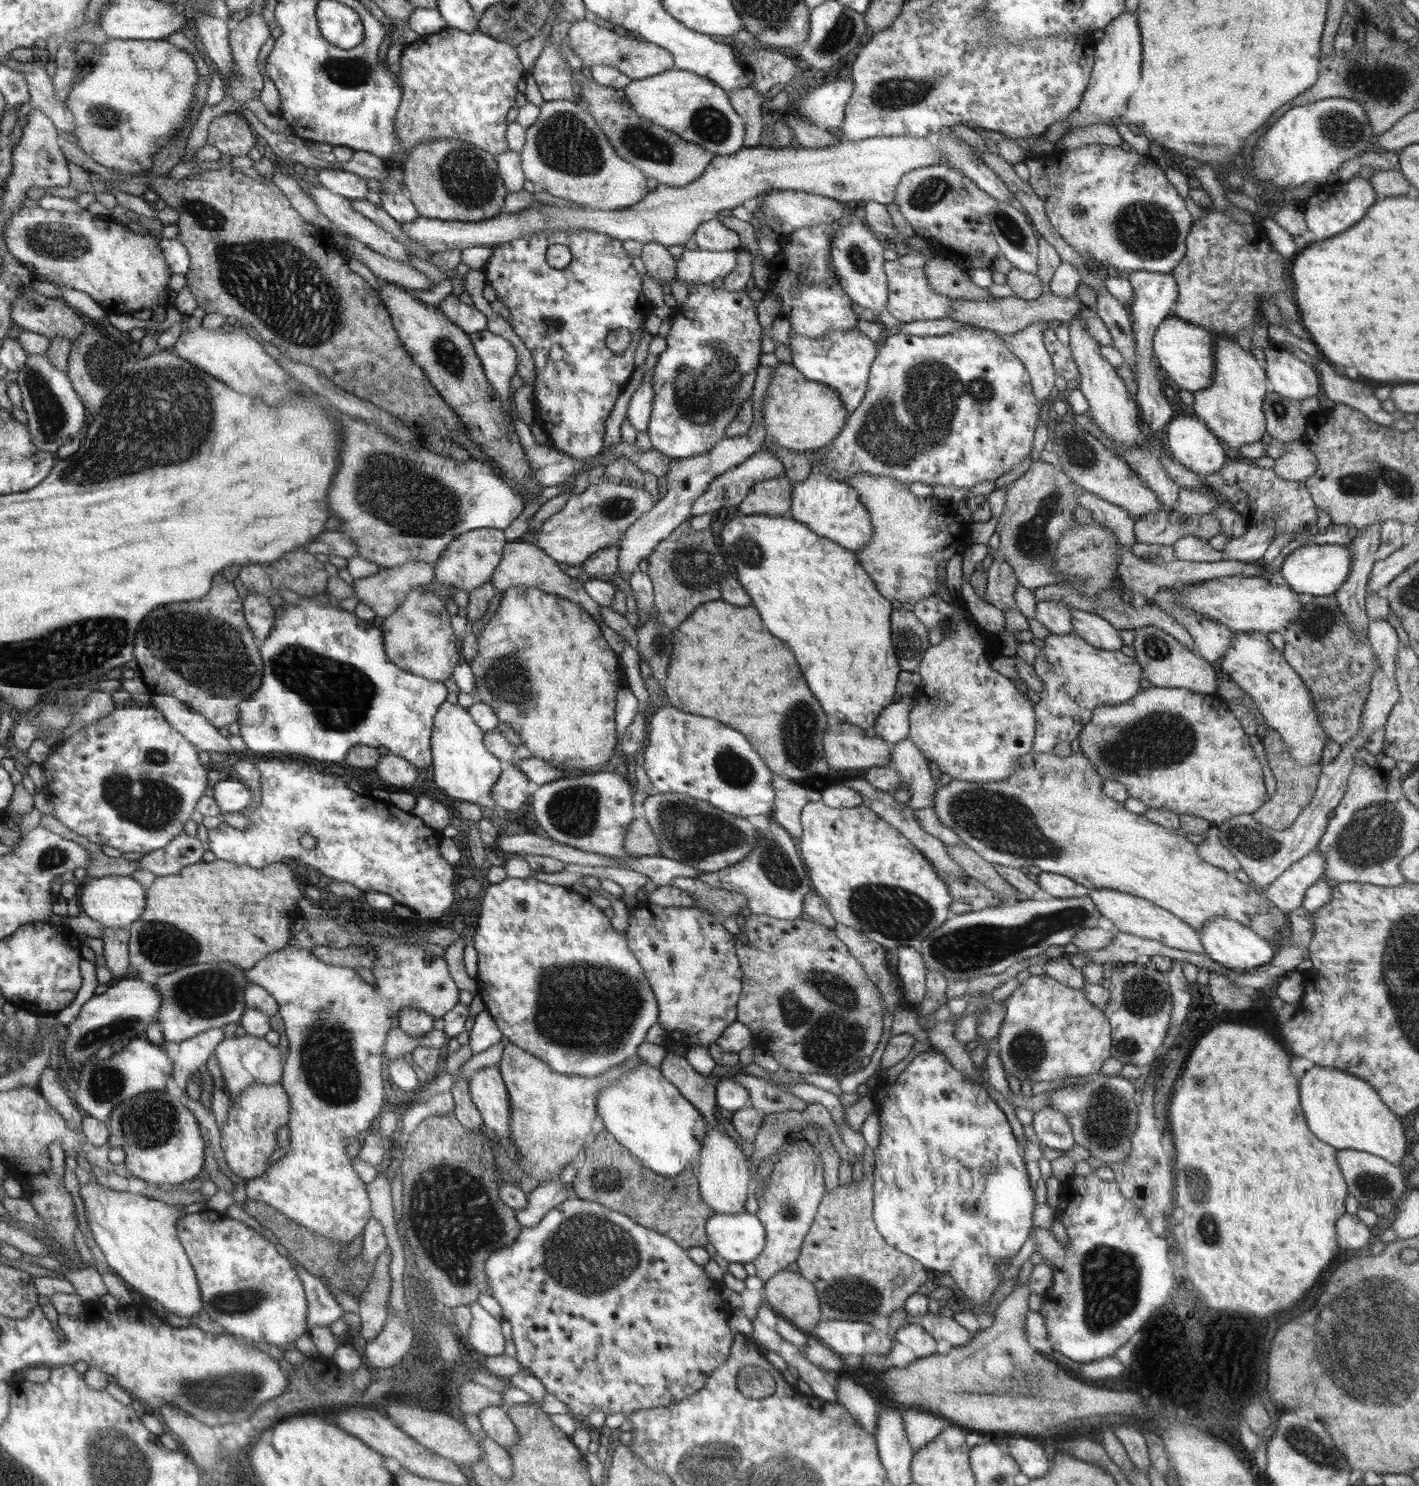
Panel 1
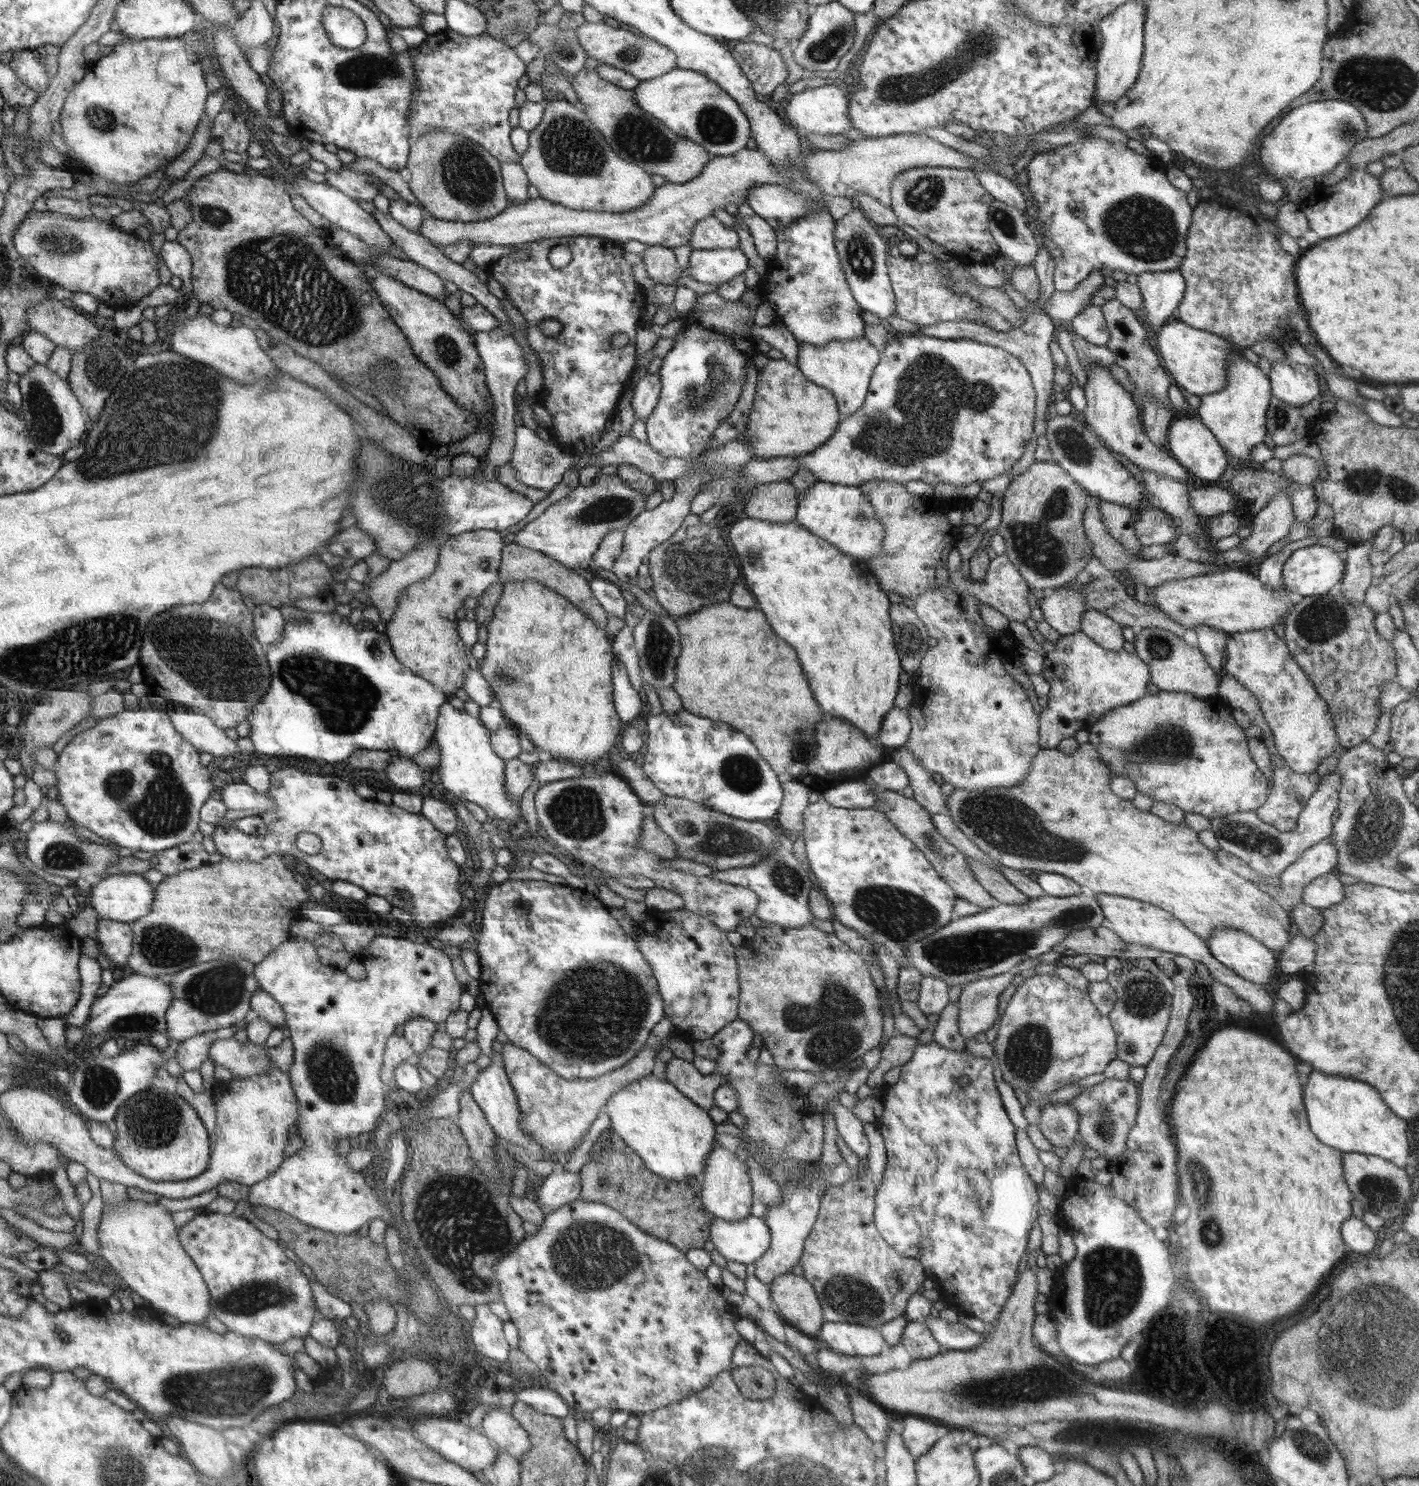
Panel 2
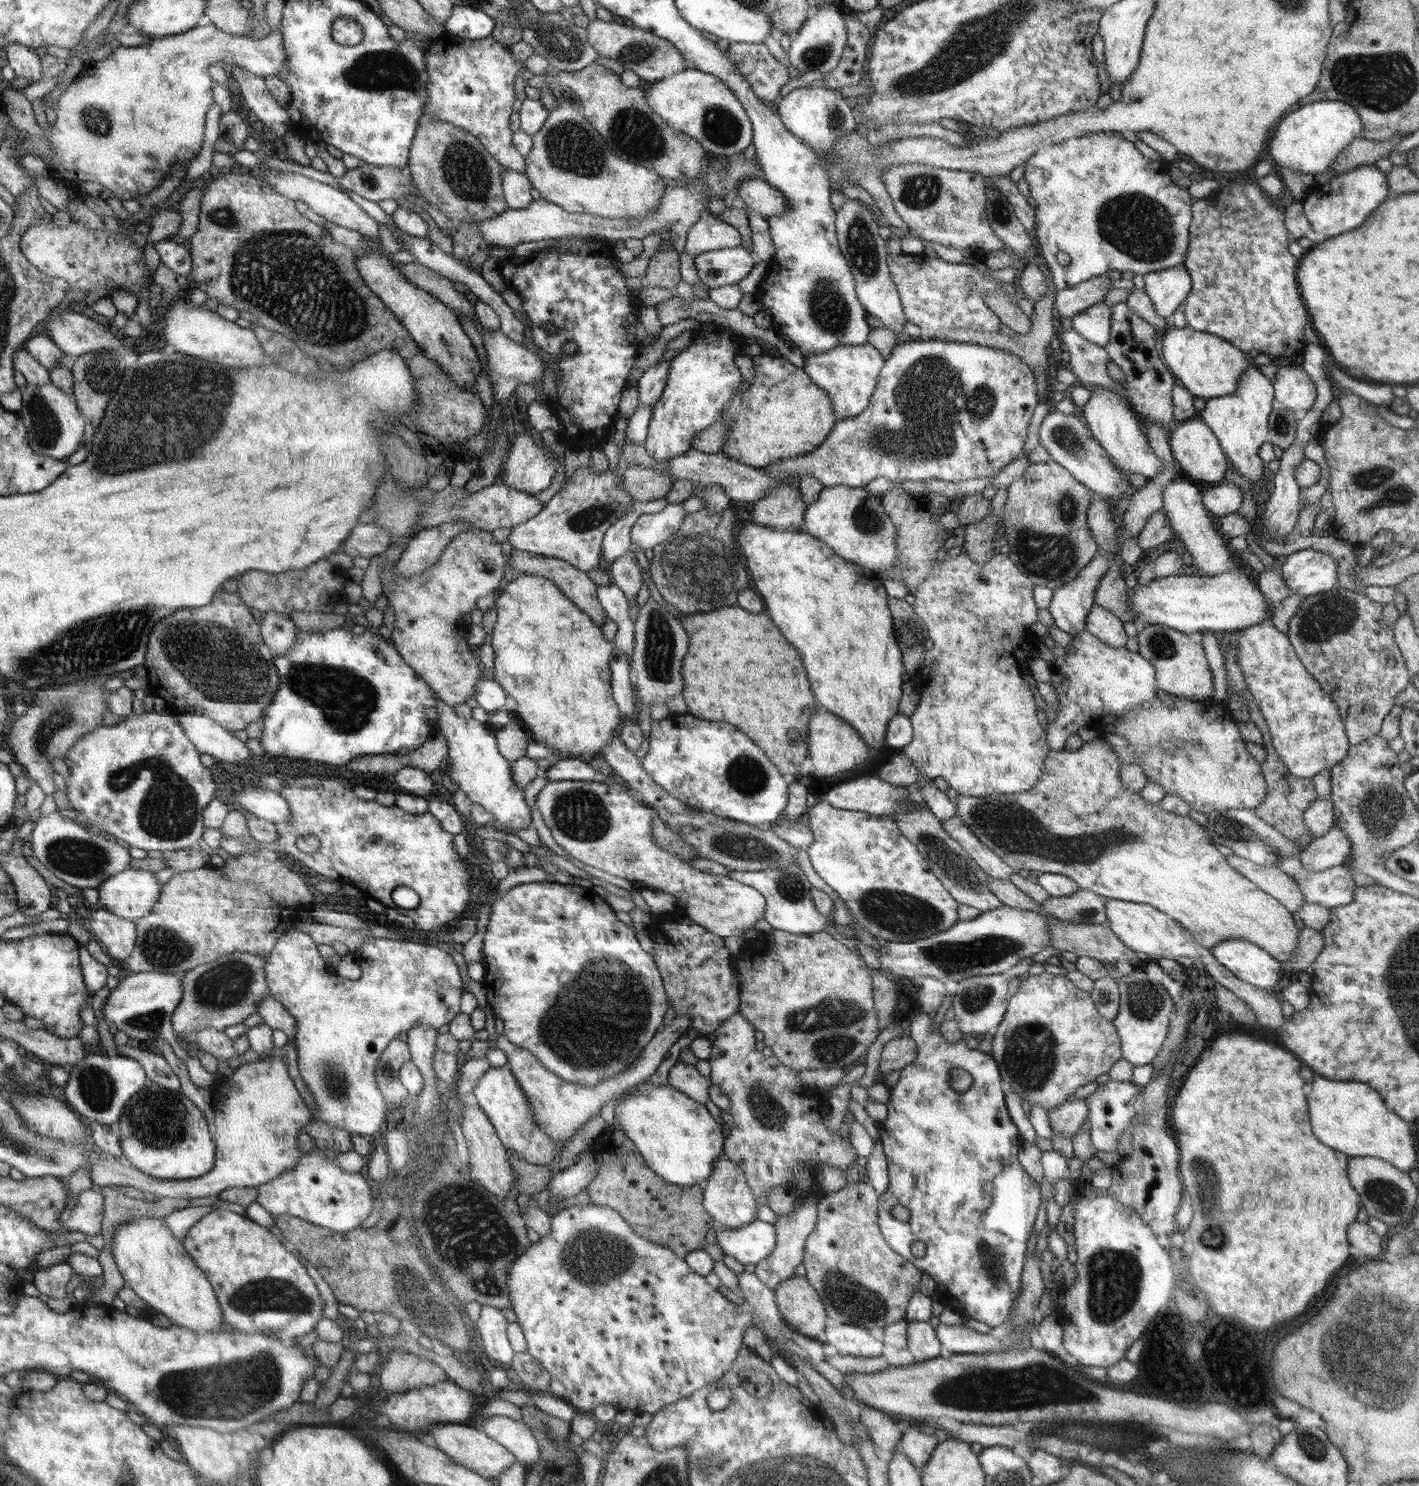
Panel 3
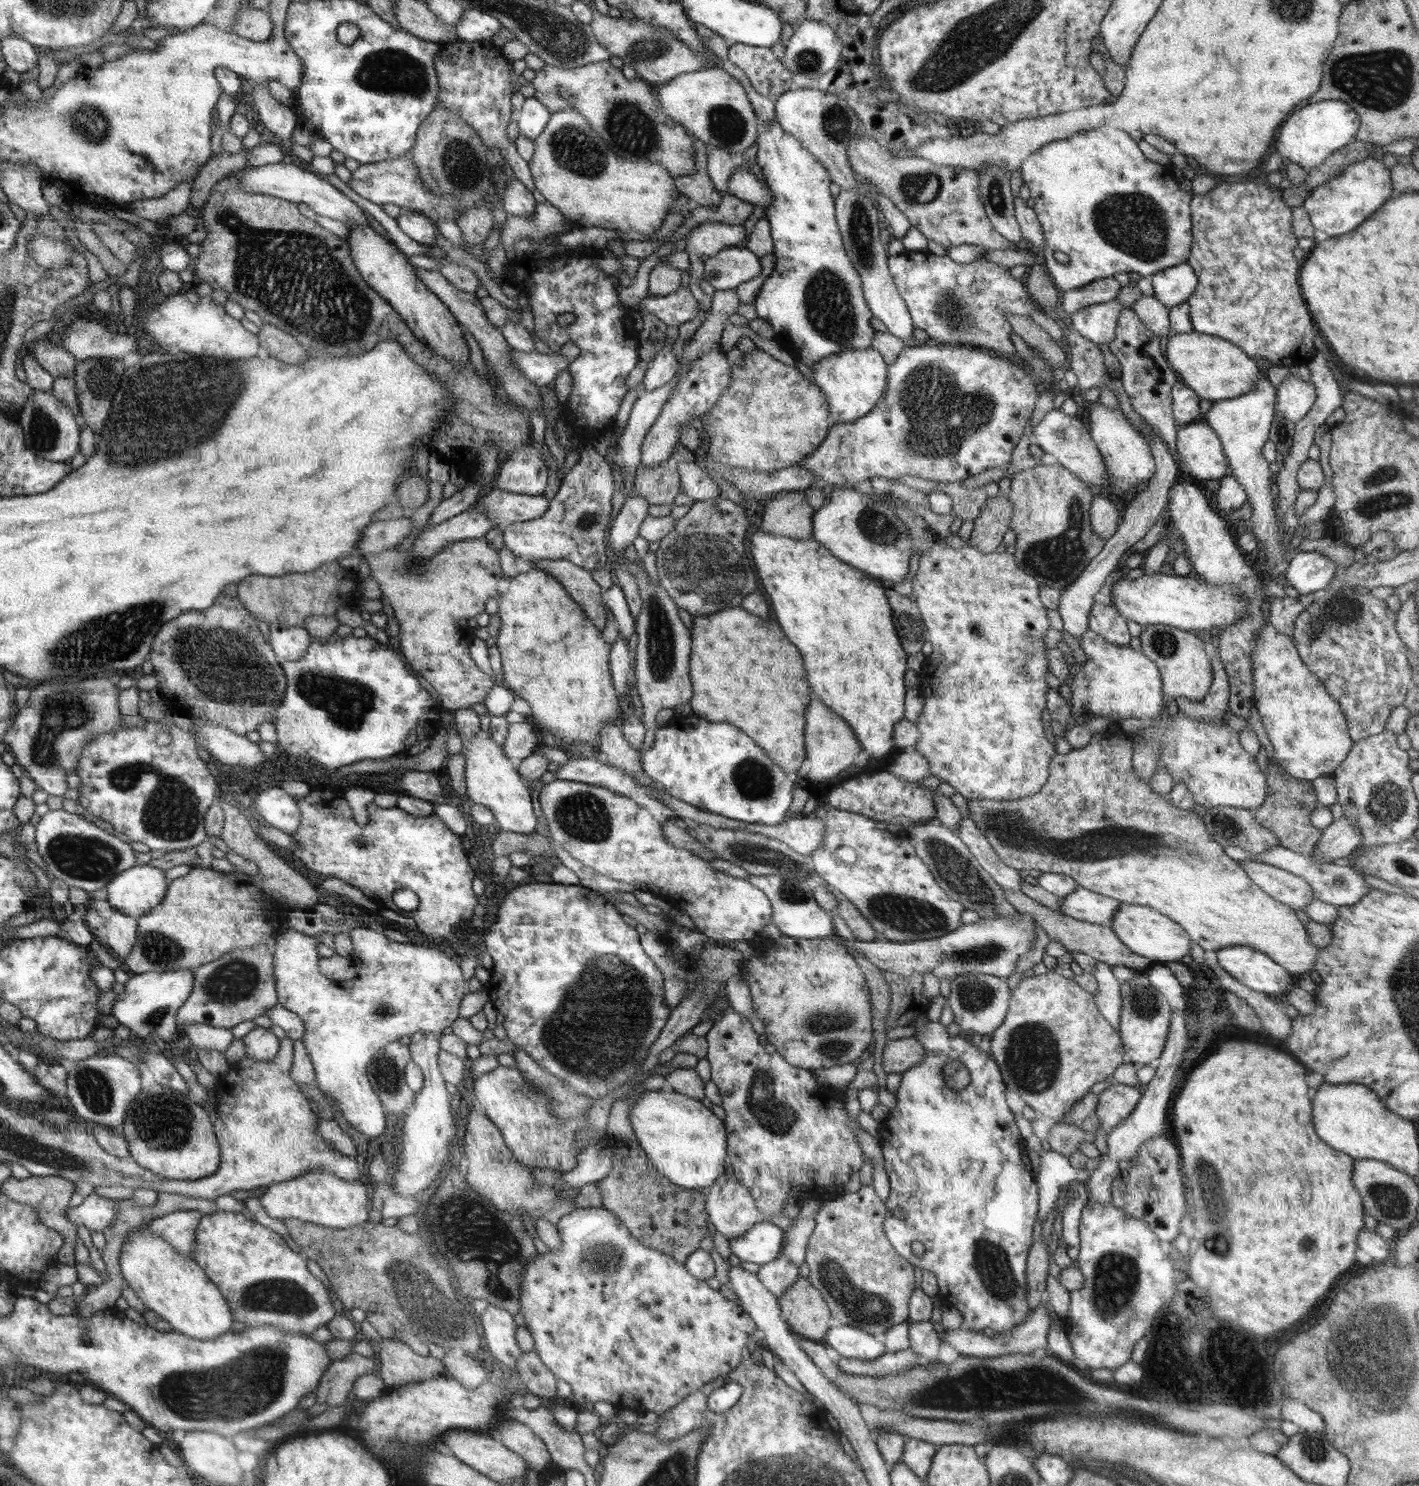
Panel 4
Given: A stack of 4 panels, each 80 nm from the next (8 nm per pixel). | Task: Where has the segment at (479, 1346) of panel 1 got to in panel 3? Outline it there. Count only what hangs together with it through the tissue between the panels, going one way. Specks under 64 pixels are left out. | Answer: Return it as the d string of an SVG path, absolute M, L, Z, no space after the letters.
M482 1305L480 1317L474 1325L485 1346L486 1354L499 1363L510 1364L516 1352L510 1348L510 1342L506 1336L508 1322L501 1309Z

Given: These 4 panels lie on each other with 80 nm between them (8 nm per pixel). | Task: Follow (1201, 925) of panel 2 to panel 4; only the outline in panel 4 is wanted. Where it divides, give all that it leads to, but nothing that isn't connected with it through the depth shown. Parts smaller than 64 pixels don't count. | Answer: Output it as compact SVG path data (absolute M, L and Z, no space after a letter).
M1092 738L1084 750L1073 754L1054 753L1050 759L1048 780L1044 786L1030 796L1016 800L990 800L990 799L967 799L968 810L970 811L970 819L976 823L978 829L984 833L996 854L1008 866L1019 870L1039 870L1042 873L1054 873L1066 875L1073 878L1078 885L1107 896L1114 898L1122 903L1135 904L1153 908L1167 916L1170 920L1177 922L1189 934L1192 941L1199 944L1205 951L1217 952L1221 948L1229 946L1249 946L1260 950L1273 958L1281 967L1284 967L1292 975L1297 977L1306 972L1313 970L1313 964L1319 954L1320 948L1309 941L1307 936L1307 928L1298 919L1295 909L1282 904L1275 898L1264 892L1250 877L1244 869L1237 863L1237 860L1230 858L1223 846L1213 839L1213 836L1205 828L1203 817L1192 808L1188 810L1180 810L1175 804L1169 800L1169 795L1158 795L1150 789L1149 782L1144 782L1133 771L1132 751L1126 750L1120 756L1116 756L1116 752L1108 752L1106 754L1106 744L1098 742Z

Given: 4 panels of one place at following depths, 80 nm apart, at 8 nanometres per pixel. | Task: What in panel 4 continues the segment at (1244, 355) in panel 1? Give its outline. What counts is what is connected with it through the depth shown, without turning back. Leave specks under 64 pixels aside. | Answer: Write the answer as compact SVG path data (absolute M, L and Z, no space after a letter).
M1263 373L1255 382L1255 387L1242 396L1213 402L1203 420L1219 435L1228 466L1232 468L1232 476L1245 488L1247 500L1253 508L1252 517L1248 522L1256 538L1265 543L1265 549L1261 551L1266 562L1265 568L1276 573L1274 582L1278 582L1279 577L1284 577L1282 573L1286 574L1286 564L1290 564L1298 550L1294 541L1289 542L1288 546L1283 545L1284 530L1280 527L1283 524L1279 523L1275 506L1277 495L1271 491L1274 486L1274 474L1270 472L1269 462L1264 458L1261 449L1269 440L1275 415L1275 394L1276 389Z

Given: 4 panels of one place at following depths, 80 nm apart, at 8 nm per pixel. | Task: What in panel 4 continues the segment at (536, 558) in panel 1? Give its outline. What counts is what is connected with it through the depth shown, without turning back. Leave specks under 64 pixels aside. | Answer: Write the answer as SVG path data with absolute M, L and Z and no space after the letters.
M538 560L532 563L532 567L552 574L552 577L567 589L575 602L582 606L586 616L594 621L600 630L605 627L608 612L600 598L602 590L592 580L590 571L567 560Z

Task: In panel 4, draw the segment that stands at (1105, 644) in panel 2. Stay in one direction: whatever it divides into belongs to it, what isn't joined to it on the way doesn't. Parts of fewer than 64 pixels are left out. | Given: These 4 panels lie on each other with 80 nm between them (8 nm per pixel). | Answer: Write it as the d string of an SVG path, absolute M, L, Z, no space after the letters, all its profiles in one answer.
M1096 603L1090 612L1089 629L1116 646L1129 646L1131 634L1127 620L1112 605Z

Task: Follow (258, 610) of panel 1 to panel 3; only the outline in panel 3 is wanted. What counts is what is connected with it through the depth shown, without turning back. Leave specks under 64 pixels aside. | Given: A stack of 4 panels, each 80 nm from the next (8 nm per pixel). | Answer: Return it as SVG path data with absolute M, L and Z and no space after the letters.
M266 612L260 620L262 640L274 657L288 652L293 647L297 630L291 619L278 612Z

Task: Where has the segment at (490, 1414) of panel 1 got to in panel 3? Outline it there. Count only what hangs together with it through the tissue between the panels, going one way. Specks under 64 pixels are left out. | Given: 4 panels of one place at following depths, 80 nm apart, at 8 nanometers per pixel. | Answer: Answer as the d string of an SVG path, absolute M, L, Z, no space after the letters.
M494 1415L481 1422L481 1429L492 1440L504 1445L521 1465L530 1466L540 1458L540 1449L533 1430L522 1420Z

